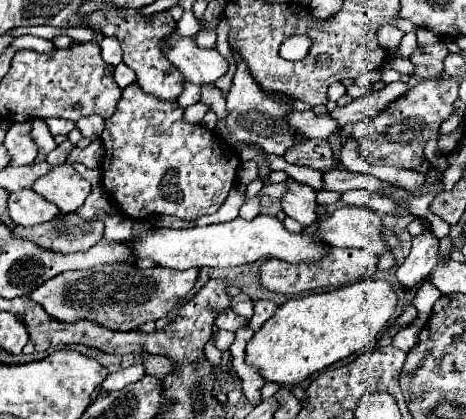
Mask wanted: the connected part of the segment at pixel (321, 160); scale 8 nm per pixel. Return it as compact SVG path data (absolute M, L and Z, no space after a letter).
M325 138L303 140L297 146L293 146L291 150L287 150L283 158L291 164L309 166L309 168L315 168L321 172L327 172L333 168L333 152Z

